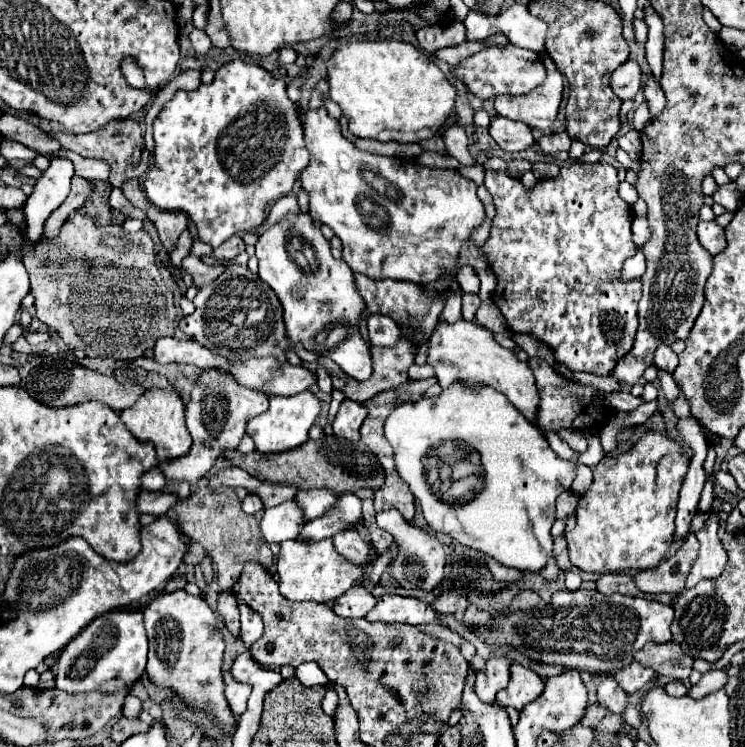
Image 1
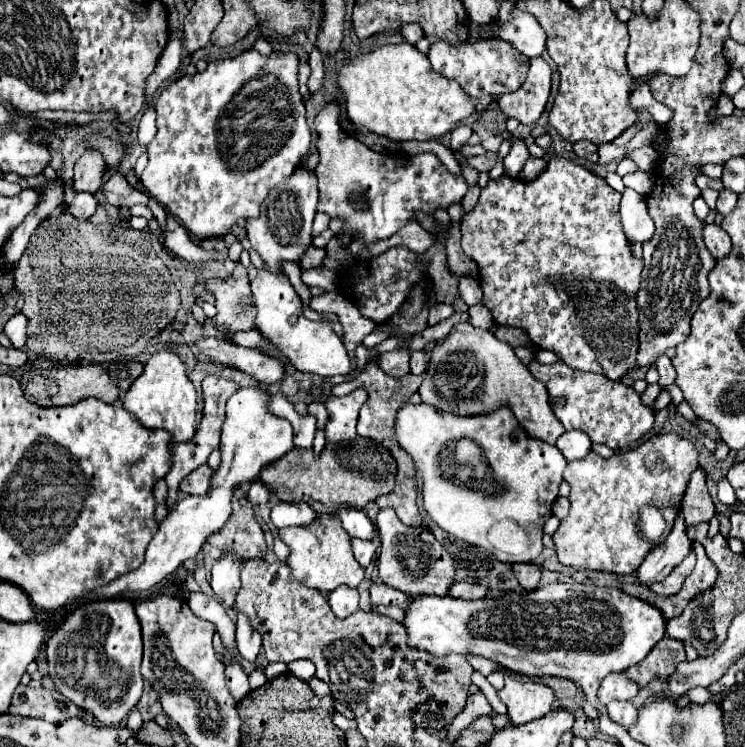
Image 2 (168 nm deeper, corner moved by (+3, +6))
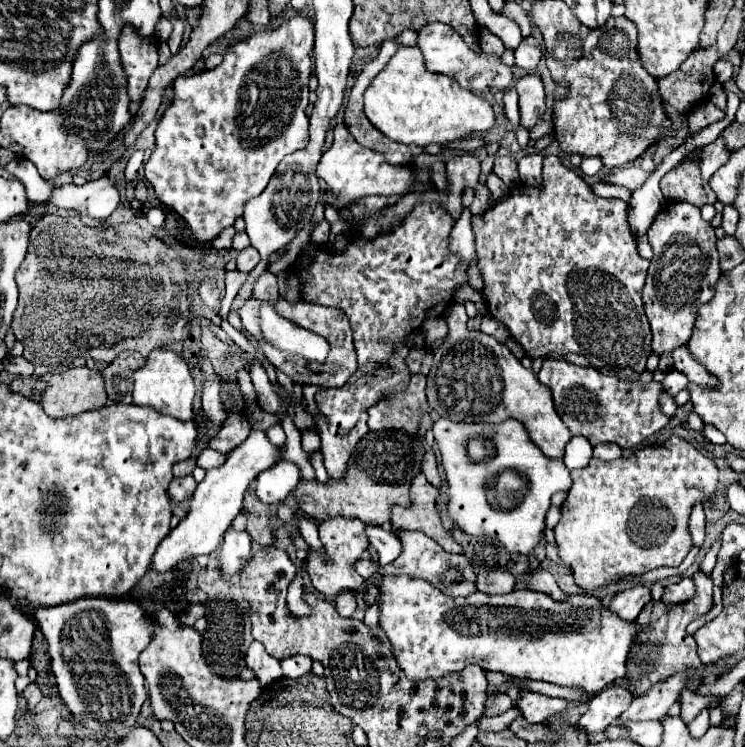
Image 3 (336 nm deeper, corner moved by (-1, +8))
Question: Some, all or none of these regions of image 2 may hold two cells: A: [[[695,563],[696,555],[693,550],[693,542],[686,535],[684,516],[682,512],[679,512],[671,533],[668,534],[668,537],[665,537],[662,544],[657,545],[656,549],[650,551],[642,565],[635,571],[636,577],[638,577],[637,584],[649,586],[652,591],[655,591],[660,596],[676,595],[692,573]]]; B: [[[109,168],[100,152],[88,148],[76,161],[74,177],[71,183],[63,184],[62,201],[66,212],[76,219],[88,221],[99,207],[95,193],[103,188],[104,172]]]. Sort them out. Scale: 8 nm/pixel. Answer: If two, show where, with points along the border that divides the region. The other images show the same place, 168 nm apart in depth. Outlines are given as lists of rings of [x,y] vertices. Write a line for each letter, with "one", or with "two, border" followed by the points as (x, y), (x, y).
A: two, border (692, 550), (662, 580), (653, 582), (649, 586)
B: two, border (71, 183), (77, 191), (87, 191), (94, 194)

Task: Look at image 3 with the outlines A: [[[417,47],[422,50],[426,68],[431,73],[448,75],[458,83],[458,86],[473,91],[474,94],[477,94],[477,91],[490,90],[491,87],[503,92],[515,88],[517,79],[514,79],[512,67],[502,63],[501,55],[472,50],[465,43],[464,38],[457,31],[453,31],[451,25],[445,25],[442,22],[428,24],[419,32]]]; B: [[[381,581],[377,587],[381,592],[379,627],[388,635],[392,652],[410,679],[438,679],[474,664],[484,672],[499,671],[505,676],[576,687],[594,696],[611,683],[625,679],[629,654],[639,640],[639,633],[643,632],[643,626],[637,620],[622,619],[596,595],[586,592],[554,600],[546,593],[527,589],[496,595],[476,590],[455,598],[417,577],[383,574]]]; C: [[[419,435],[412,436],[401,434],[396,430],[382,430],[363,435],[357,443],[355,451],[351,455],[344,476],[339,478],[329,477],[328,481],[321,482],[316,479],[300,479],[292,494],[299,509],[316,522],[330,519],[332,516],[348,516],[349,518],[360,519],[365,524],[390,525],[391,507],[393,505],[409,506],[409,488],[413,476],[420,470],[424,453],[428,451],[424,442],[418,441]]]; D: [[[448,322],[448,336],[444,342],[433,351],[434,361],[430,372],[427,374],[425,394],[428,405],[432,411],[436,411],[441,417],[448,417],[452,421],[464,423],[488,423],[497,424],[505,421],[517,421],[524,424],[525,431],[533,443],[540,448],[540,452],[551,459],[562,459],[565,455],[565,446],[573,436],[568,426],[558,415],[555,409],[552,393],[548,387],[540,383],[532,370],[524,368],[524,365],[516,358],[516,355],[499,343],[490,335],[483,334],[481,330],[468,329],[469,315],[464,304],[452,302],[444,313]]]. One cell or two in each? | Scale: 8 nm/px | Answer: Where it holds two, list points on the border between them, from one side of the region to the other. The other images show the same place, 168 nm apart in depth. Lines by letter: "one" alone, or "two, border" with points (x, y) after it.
A: one
B: one
C: one
D: one

